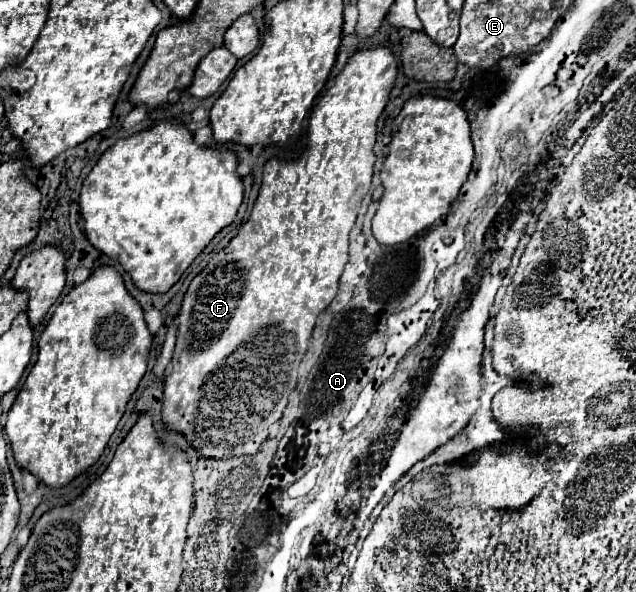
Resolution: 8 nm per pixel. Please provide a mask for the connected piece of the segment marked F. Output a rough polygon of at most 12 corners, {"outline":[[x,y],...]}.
{"outline":[[390,45],[178,313],[162,421],[206,459],[282,417],[372,185]]}

